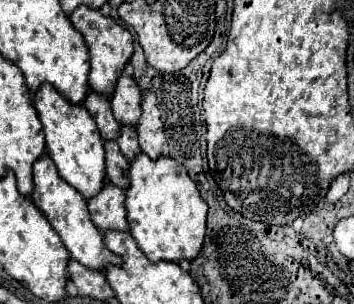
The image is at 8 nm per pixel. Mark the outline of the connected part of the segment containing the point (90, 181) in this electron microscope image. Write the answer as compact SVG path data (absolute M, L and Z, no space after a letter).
M44 84L38 94L34 94L34 106L38 110L40 122L46 134L46 150L54 160L60 176L74 186L86 200L100 190L106 182L104 174L104 140L96 128L96 122L84 106L74 106L62 98L52 84Z

